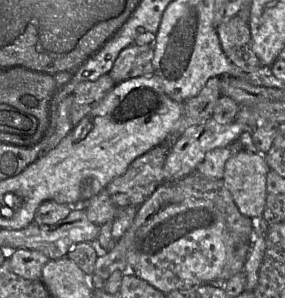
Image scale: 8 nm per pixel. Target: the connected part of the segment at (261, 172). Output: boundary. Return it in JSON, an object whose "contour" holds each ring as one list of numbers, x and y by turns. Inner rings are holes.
{"contour":[[246,150,238,151,225,164,222,180,240,212,251,219,262,217,266,204,266,178,268,171,269,166,263,154]]}

